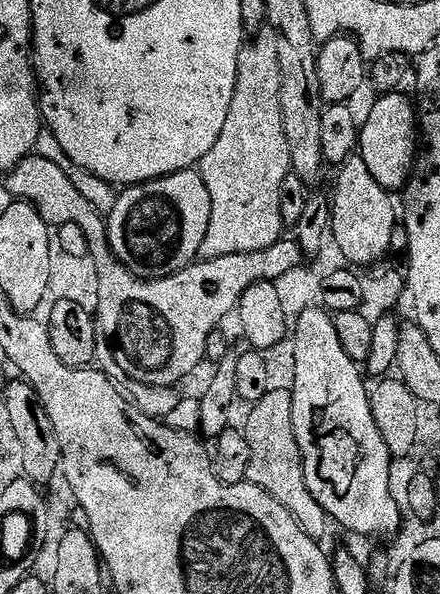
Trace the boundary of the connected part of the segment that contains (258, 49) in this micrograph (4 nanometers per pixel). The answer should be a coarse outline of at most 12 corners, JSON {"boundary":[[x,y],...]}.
{"boundary":[[269,33],[239,53],[200,258],[282,238],[291,174]]}

